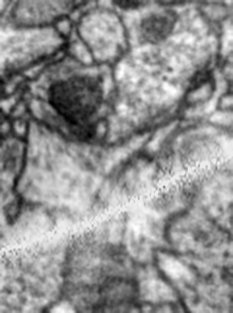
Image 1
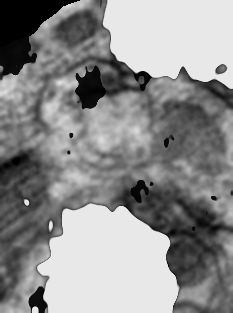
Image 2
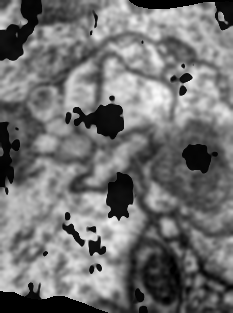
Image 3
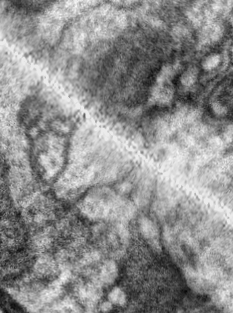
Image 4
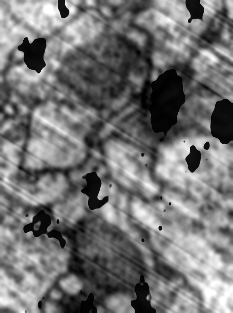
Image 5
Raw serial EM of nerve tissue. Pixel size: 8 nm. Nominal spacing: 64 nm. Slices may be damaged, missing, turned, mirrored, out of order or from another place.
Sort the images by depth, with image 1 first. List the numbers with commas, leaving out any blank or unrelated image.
1, 2, 5, 3, 4

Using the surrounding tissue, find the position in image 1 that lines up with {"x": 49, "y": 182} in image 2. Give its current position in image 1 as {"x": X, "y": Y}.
{"x": 105, "y": 247}

